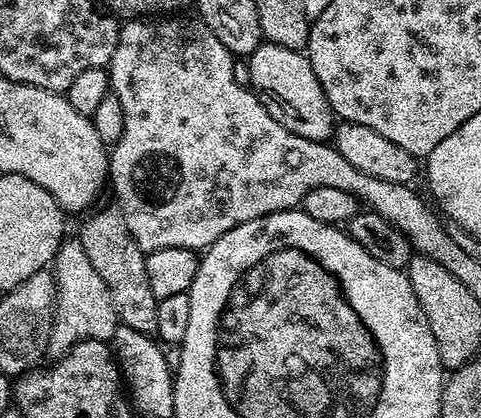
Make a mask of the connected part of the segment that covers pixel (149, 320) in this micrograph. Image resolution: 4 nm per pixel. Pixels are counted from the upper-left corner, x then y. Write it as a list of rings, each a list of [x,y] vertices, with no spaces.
[[[109,203],[105,209],[99,209],[83,218],[85,221],[80,225],[78,239],[94,271],[98,271],[102,283],[106,283],[106,291],[110,291],[110,303],[114,303],[117,322],[136,331],[155,335],[158,331],[158,301],[154,291],[150,291],[150,279],[146,279],[145,250],[134,239],[134,235],[130,235],[130,227],[126,227],[126,219],[119,207]]]

